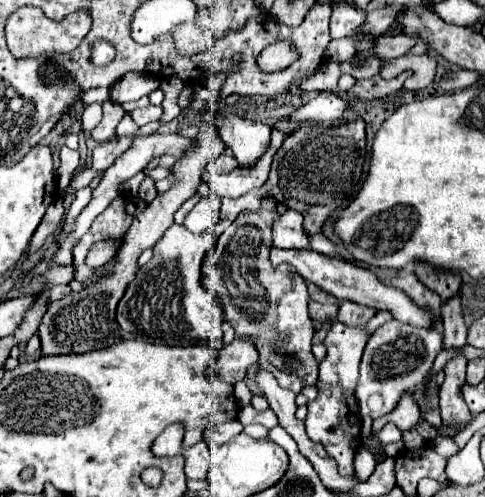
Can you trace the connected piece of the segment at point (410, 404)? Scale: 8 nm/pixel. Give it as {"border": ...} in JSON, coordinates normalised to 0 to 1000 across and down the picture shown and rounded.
{"border":[[[827,801],[802,833],[769,845],[767,871],[777,875],[781,865],[800,849],[810,849],[823,865],[847,865],[868,845],[868,821],[847,801]]]}

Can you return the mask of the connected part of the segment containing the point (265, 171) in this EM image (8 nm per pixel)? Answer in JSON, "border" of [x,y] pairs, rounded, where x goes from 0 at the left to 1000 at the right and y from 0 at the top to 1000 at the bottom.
{"border":[[[575,262],[559,266],[559,294],[522,338],[485,338],[480,346],[460,354],[419,350],[414,362],[423,362],[435,386],[443,386],[447,394],[472,394],[472,398],[493,398],[518,378],[546,370],[555,354],[555,330],[559,330],[563,306],[571,306],[571,290],[579,290],[579,274],[588,274],[588,266],[575,266]]]}

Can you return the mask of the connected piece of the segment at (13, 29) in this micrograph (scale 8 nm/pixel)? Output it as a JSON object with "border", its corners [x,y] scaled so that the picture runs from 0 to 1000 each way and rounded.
{"border":[[[47,12],[39,20],[31,20],[19,40],[10,44],[10,80],[14,80],[14,97],[27,105],[27,113],[35,117],[95,117],[105,121],[124,109],[142,109],[159,97],[175,68],[188,56],[188,40],[184,32],[175,32],[175,24],[151,24],[151,32],[138,32],[126,44],[109,44],[101,40],[80,16],[68,12]]]}

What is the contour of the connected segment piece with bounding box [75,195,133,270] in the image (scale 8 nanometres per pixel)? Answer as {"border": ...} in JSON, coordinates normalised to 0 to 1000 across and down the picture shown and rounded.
{"border":[[[245,392],[188,451],[184,467],[175,471],[175,479],[167,479],[167,491],[159,491],[155,499],[155,539],[171,539],[171,523],[184,507],[184,499],[192,495],[192,487],[200,483],[216,483],[216,479],[249,479],[262,459],[274,447],[274,435],[258,431],[258,394]]]}

